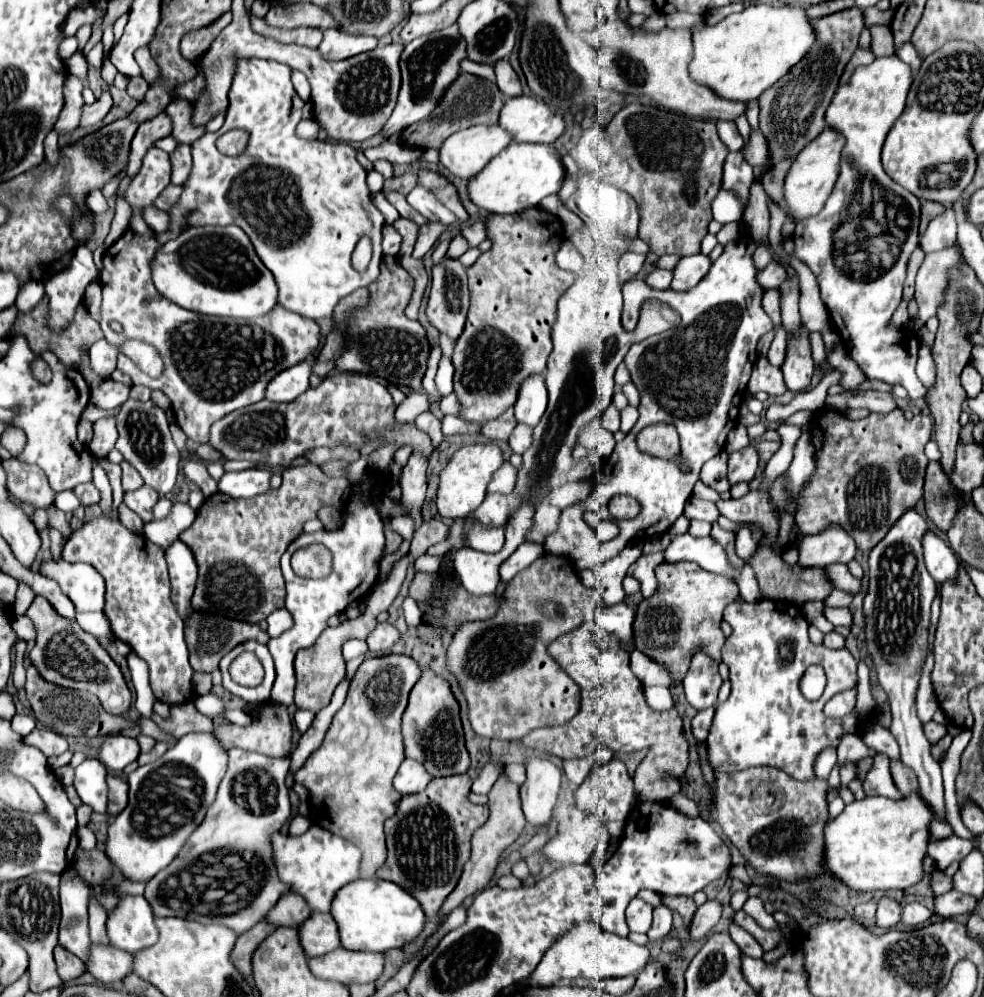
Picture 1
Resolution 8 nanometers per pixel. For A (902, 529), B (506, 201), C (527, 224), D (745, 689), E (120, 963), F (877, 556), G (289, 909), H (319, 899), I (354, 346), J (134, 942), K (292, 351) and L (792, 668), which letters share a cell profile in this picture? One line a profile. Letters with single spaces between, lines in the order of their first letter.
A F
B
C
D L
E
G
H
I
J
K

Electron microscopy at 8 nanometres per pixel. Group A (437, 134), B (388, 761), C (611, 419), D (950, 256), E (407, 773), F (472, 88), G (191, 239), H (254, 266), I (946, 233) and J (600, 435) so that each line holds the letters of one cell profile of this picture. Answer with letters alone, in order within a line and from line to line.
A F
B
C
D
E
G H
I
J

